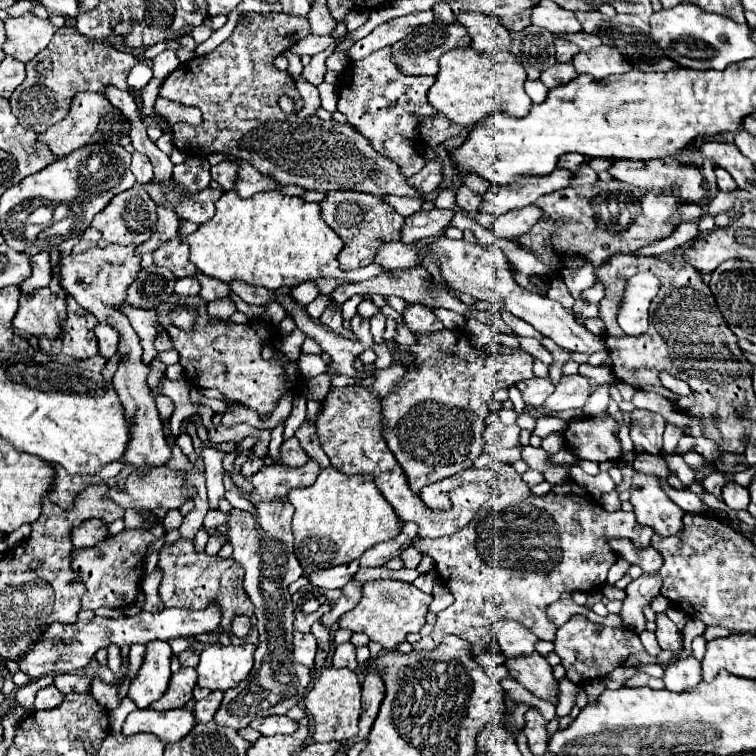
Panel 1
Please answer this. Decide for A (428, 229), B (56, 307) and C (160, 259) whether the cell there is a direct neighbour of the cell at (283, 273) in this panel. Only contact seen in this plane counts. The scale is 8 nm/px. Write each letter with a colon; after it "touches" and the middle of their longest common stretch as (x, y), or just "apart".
A: apart
B: apart
C: touches (189, 255)

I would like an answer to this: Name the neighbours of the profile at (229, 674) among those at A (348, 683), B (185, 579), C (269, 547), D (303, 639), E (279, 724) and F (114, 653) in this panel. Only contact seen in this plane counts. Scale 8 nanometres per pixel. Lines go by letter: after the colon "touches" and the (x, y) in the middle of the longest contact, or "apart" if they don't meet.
A: apart
B: touches (243, 643)
C: touches (248, 673)
D: apart
E: apart
F: apart

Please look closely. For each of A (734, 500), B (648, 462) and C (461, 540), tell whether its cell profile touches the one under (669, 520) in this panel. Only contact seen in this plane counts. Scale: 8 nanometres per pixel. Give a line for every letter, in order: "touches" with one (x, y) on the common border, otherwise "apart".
A: apart
B: touches (651, 474)
C: touches (642, 524)

